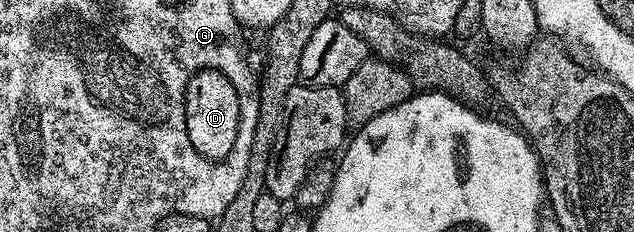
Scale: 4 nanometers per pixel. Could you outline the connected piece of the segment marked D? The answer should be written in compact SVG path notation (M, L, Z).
M219 68L197 71L188 80L188 87L184 93L184 107L186 108L186 132L190 136L190 144L194 144L196 151L203 158L213 160L227 156L234 148L234 136L238 136L238 124L240 123L240 94L236 90L235 81L224 75Z

